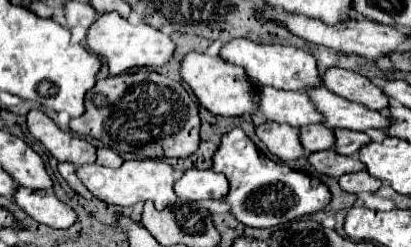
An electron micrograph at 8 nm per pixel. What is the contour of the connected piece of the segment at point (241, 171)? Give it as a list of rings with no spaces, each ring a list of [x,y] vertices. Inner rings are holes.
[[[239,127],[221,137],[211,161],[213,171],[223,173],[231,185],[227,197],[221,197],[219,201],[227,203],[231,207],[231,215],[247,227],[275,227],[289,223],[323,209],[331,199],[327,185],[317,175],[305,175],[287,165],[271,161]]]

